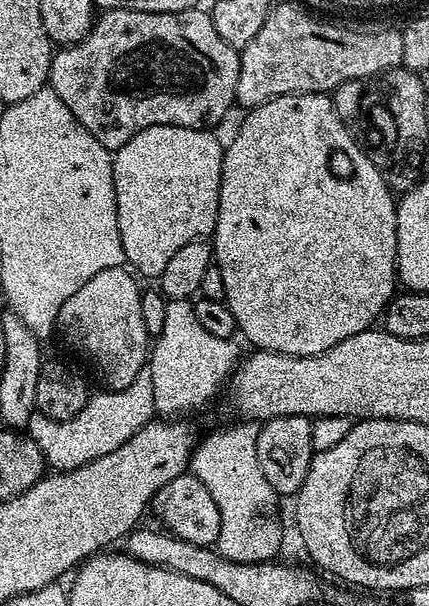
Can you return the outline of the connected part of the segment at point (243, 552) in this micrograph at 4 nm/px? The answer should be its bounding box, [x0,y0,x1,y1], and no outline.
[191,423,281,565]

